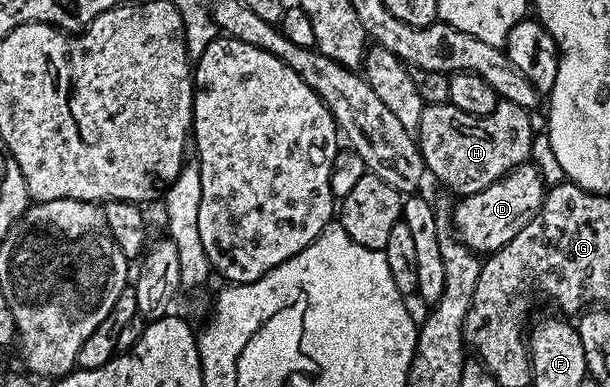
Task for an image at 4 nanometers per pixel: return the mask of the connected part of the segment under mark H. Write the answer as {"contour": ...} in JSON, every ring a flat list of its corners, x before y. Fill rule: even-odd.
{"contour":[[501,100,491,114,479,118,449,104,426,104,416,131,418,151,422,153,427,171,435,174,451,190,451,195,475,194,529,159,526,157,534,142,530,118,531,111,520,108,520,104]]}

